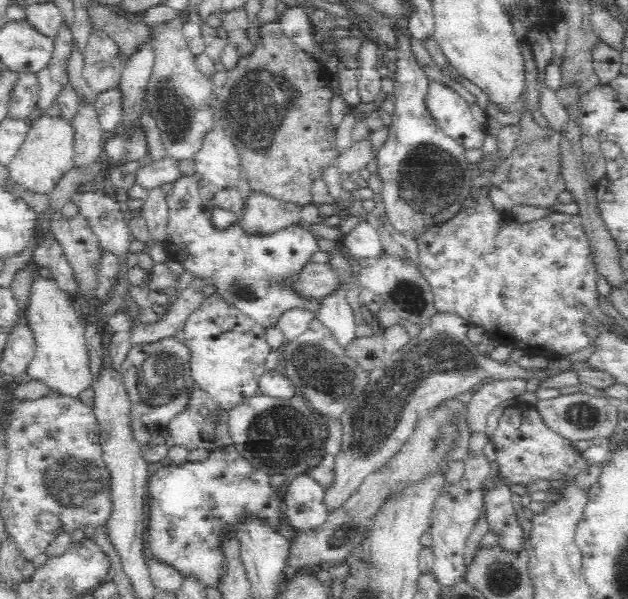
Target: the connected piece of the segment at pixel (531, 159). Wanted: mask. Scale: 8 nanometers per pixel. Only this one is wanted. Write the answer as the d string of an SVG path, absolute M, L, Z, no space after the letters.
M530 112L521 115L520 135L516 147L490 178L490 184L503 190L515 205L551 207L556 205L557 196L564 192L567 183L563 179L562 136L551 127L539 127Z

